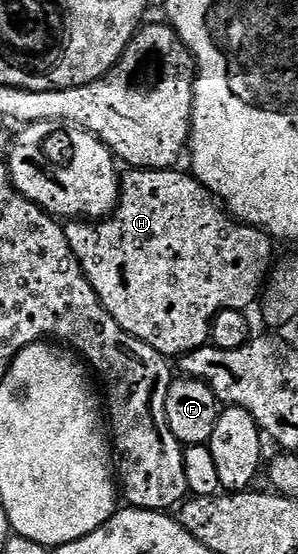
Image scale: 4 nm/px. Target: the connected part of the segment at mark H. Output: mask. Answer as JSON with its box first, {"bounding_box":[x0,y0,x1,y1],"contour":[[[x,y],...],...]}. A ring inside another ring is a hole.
{"bounding_box":[65,168,275,360],"contour":[[[181,168],[171,170],[138,170],[128,171],[129,175],[121,178],[121,197],[117,203],[117,209],[104,220],[73,220],[65,226],[65,235],[72,248],[74,256],[79,260],[81,271],[87,276],[93,290],[99,296],[103,308],[121,325],[121,328],[131,336],[135,336],[143,344],[155,348],[155,352],[165,355],[166,359],[173,360],[178,356],[191,353],[202,346],[210,345],[213,332],[213,321],[217,314],[224,310],[248,311],[248,306],[258,301],[270,270],[275,265],[273,258],[274,239],[266,234],[259,226],[250,226],[247,222],[238,220],[230,214],[228,209],[207,189],[202,182],[197,181],[192,173],[181,171]]]}

